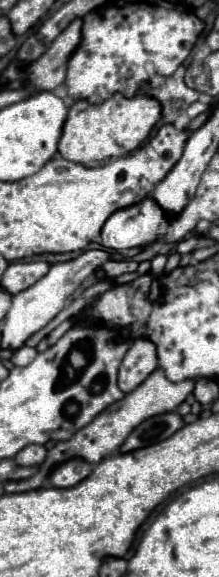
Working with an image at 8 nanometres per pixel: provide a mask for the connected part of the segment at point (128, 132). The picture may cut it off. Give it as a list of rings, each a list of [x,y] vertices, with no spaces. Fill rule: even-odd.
[[[114,93],[104,103],[88,103],[80,99],[70,107],[68,119],[64,123],[62,139],[58,143],[58,153],[64,159],[76,163],[128,155],[148,139],[160,115],[162,115],[160,101],[144,93],[136,93],[134,97],[124,97],[122,93]]]

